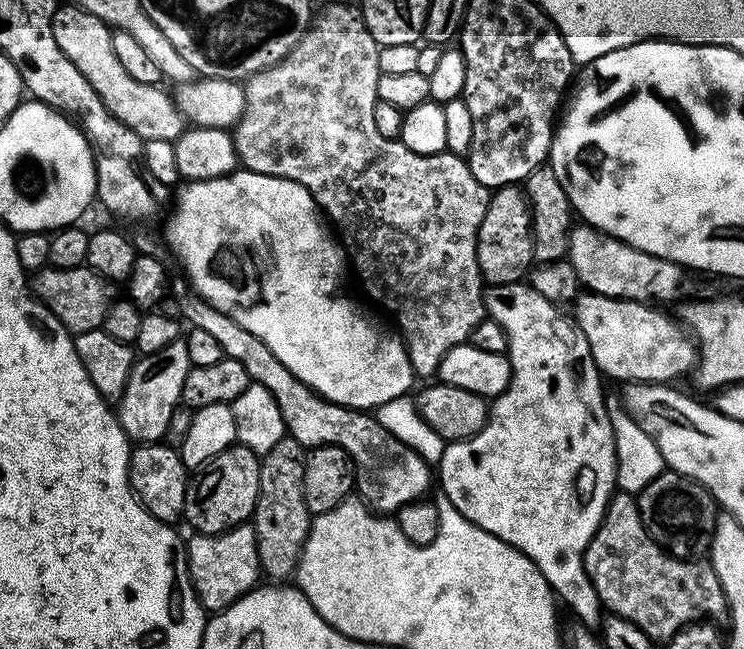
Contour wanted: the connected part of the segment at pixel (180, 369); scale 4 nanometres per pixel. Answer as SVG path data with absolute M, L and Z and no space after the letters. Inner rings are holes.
M183 338L170 342L170 346L154 354L140 356L133 363L126 390L118 401L120 425L129 441L160 442L167 437L170 418L181 403L182 382L186 382L186 374L192 367Z

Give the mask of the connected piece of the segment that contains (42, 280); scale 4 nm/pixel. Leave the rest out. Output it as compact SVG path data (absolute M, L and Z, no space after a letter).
M45 266L31 277L30 288L36 299L51 310L54 318L58 318L58 322L62 322L62 326L73 334L101 327L114 299L113 285L87 266L82 268Z

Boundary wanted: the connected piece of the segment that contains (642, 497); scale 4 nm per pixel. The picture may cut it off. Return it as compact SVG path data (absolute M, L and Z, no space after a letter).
M663 470L636 496L646 530L670 556L679 560L700 558L709 551L716 528L718 505L696 480L671 470Z

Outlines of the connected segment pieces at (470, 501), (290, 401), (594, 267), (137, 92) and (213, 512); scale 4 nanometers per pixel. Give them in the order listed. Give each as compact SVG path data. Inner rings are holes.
M526 282L502 283L491 285L484 296L484 306L487 315L498 322L506 330L508 351L506 353L512 366L512 378L508 388L493 399L489 409L489 418L482 431L469 440L451 441L444 447L443 454L436 464L436 476L438 484L441 484L443 497L458 510L468 521L474 522L480 529L494 534L500 541L514 546L524 556L529 557L538 566L539 572L543 574L557 599L563 602L576 614L575 619L584 627L597 629L602 622L602 605L590 582L589 575L585 573L584 550L589 545L590 538L594 536L603 523L608 504L612 499L617 487L617 461L615 450L615 434L612 420L607 410L606 395L602 390L602 374L590 354L590 346L586 341L585 332L571 318L566 318L557 305L542 294L538 294L532 286Z
M173 283L171 295L182 306L182 317L191 327L207 330L218 346L222 346L225 357L242 362L246 366L249 381L266 386L278 402L278 410L284 419L287 435L293 436L305 449L311 450L322 444L333 444L350 454L356 466L356 487L359 499L363 500L373 513L394 514L402 506L429 495L428 487L434 484L434 472L430 464L412 448L399 441L394 434L379 424L375 415L364 410L346 408L334 404L323 396L316 395L308 385L303 384L250 330L238 326L234 318L222 314L213 304L190 290L187 283Z
M583 222L577 223L567 234L568 248L566 259L574 266L576 277L587 291L597 292L603 296L613 296L619 300L643 300L645 302L660 302L656 300L672 300L676 291L680 288L681 265L671 264L669 260L658 258L654 254L646 254L642 250L623 244L621 240L615 240L607 236L598 228Z
M75 6L57 7L52 19L54 39L58 46L62 46L62 54L82 70L86 82L94 86L98 98L114 114L114 118L122 121L129 130L137 132L141 141L145 140L170 140L179 138L186 127L184 115L176 105L175 99L163 92L163 87L154 84L134 82L130 74L114 58L114 42L112 41L113 29L103 24L94 14Z
M242 443L231 444L189 475L183 519L196 534L229 532L253 519L258 502L261 457Z

